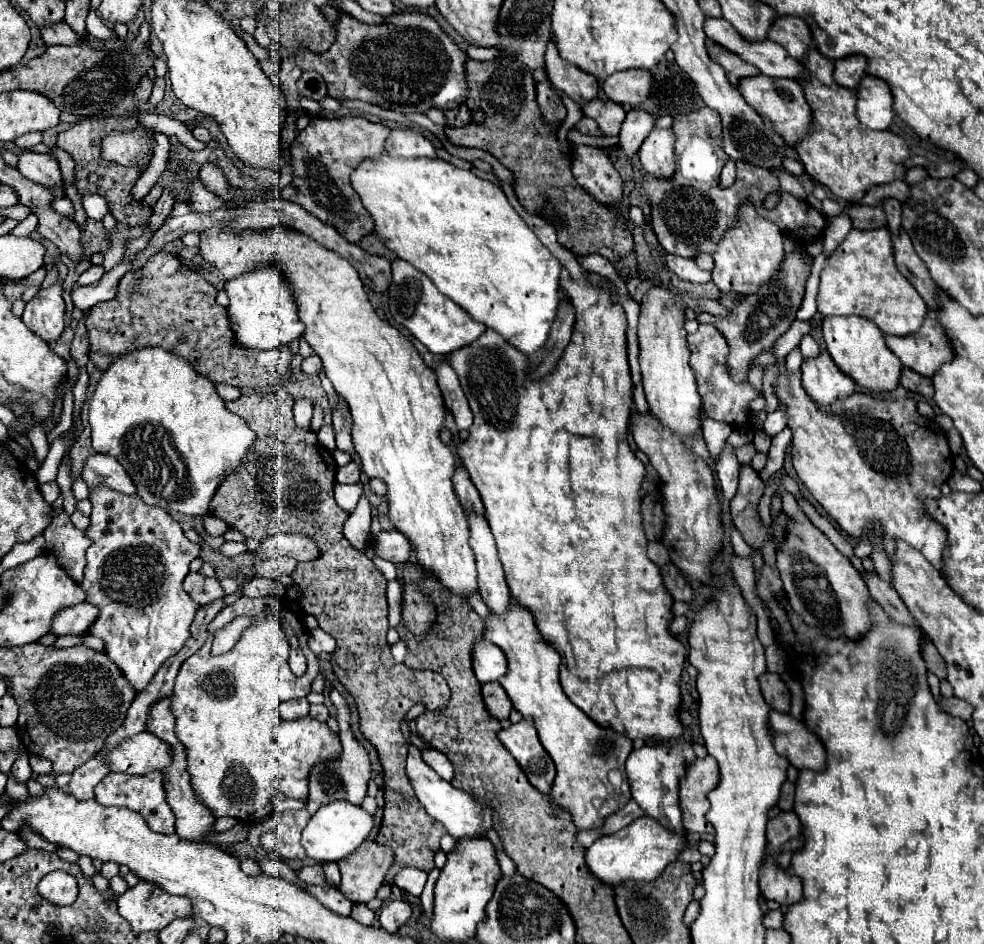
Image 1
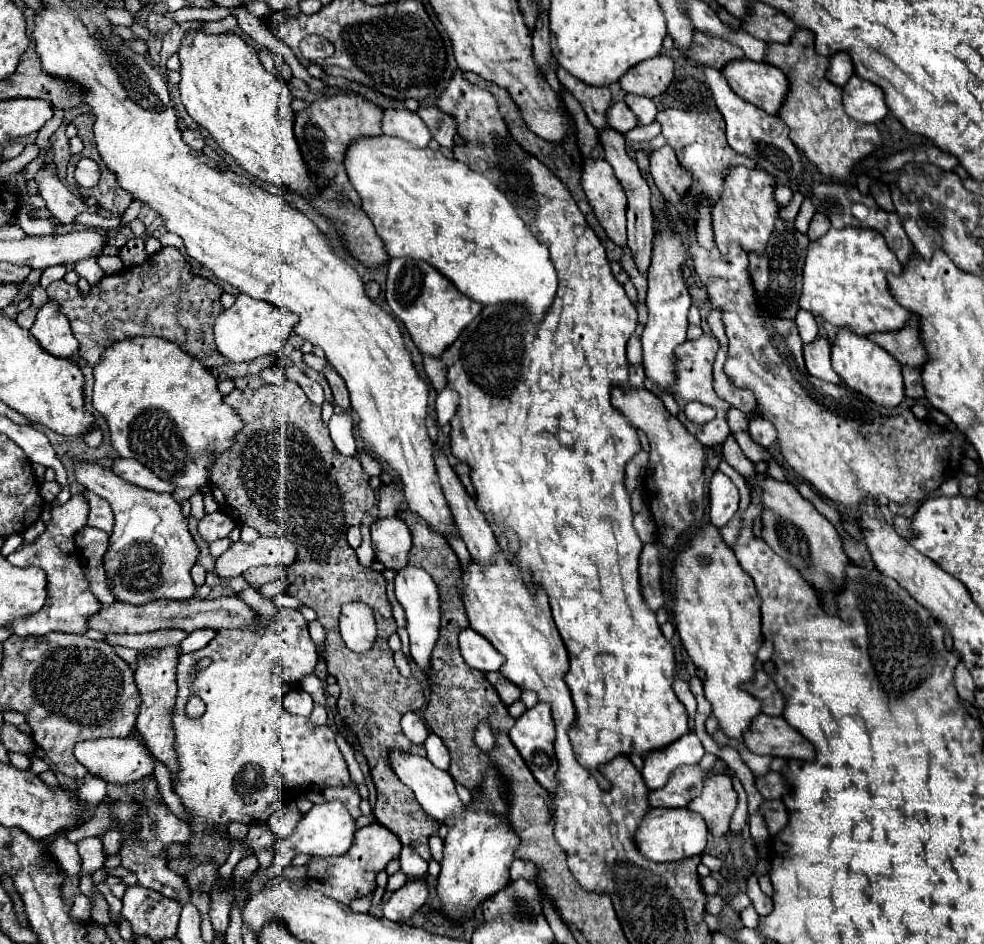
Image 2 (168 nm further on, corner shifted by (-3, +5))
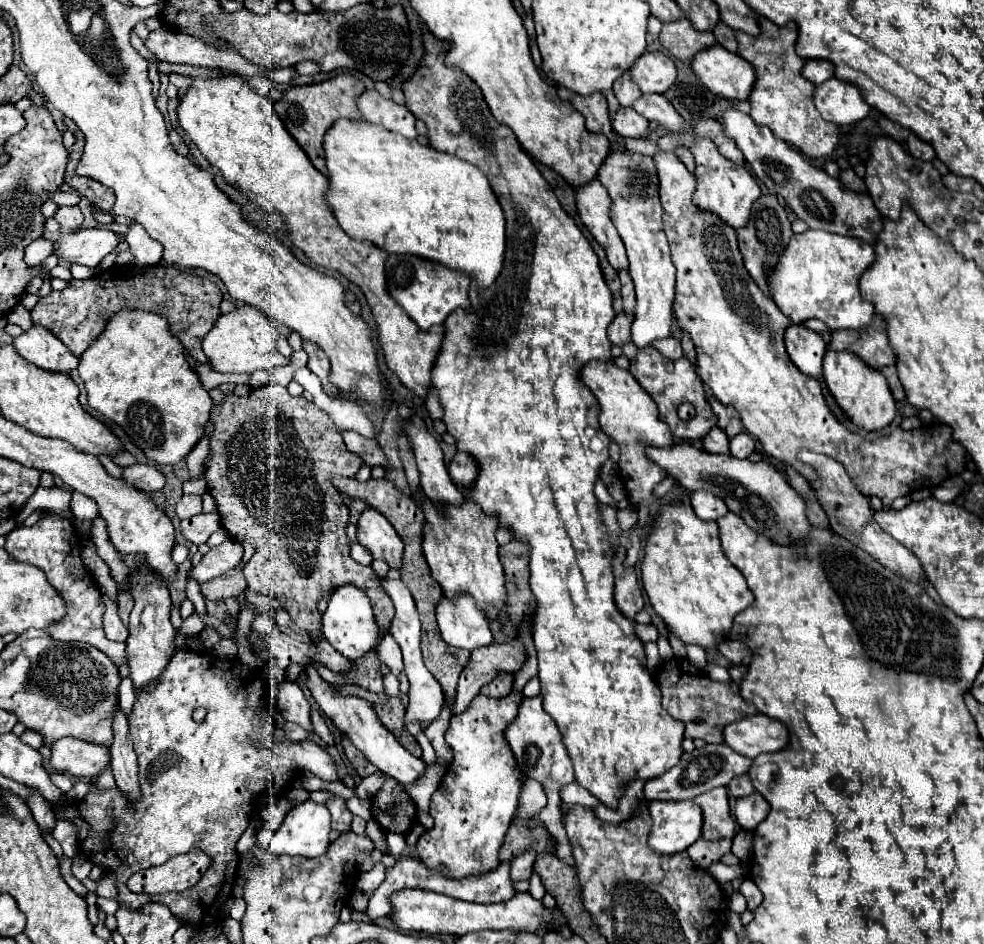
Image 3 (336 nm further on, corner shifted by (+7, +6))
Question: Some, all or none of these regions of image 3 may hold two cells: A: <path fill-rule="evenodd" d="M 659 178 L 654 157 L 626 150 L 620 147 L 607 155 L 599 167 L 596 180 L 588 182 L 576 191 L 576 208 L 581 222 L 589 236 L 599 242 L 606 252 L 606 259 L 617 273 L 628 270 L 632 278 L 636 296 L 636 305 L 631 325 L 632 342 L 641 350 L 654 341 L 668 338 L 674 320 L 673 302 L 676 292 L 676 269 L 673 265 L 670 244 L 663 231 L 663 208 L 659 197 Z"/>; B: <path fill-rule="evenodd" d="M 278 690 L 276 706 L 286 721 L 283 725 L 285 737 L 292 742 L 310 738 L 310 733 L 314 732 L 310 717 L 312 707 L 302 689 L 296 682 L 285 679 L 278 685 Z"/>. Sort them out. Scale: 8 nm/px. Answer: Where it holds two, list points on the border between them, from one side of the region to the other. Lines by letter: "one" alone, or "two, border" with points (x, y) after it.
A: two, border (596, 179), (606, 190), (610, 198), (609, 217), (625, 248), (628, 269)
B: two, border (286, 721), (301, 725), (310, 732)

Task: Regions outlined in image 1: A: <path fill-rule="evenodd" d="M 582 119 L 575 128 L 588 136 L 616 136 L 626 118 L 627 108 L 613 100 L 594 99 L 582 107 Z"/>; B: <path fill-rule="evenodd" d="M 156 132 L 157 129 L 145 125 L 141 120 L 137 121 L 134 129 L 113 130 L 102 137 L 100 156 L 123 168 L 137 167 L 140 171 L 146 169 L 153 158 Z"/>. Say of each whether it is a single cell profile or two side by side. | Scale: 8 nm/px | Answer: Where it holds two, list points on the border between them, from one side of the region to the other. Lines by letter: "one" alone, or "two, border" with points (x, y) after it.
A: two, border (583, 116), (591, 117), (605, 134)
B: one

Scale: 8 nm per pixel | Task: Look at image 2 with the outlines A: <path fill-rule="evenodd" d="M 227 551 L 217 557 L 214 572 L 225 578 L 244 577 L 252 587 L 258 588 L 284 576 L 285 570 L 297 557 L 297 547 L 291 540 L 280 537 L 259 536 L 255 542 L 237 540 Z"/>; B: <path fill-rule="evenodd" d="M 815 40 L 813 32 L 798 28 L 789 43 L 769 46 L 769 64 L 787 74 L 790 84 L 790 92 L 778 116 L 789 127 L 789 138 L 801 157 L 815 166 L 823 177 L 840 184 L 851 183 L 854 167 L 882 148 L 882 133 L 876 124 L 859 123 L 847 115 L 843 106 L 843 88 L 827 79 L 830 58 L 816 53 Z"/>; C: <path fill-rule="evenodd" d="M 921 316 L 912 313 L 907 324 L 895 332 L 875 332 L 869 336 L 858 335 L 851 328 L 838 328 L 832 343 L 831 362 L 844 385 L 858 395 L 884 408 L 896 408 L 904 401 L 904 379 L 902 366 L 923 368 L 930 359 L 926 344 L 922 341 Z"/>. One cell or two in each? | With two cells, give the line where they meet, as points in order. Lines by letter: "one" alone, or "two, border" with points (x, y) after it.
A: two, border (285, 568), (280, 564), (257, 565), (248, 568), (242, 576)
B: one
C: two, border (868, 336), (885, 349), (902, 365)

